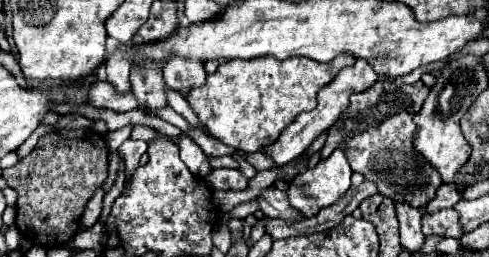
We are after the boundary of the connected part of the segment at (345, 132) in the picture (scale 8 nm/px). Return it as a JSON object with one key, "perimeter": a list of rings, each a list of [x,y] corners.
{"perimeter":[[[386,78],[374,82],[370,90],[352,94],[348,110],[342,112],[328,130],[322,158],[330,156],[332,150],[342,148],[350,160],[352,170],[374,182],[382,196],[424,208],[426,202],[434,198],[436,188],[442,184],[440,174],[422,156],[418,156],[412,146],[416,130],[412,118],[426,100],[428,90],[430,88],[424,86],[424,82],[396,86],[390,78]]]}

